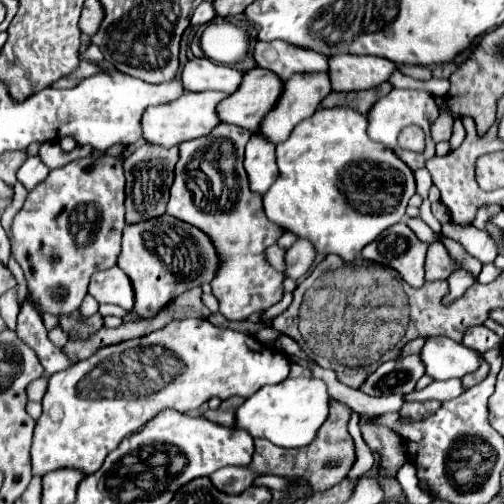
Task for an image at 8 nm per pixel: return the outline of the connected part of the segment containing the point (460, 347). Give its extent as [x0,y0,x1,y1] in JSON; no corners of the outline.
[420,336,480,380]

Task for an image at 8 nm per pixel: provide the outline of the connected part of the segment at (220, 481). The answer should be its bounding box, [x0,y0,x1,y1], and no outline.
[210,466,256,494]

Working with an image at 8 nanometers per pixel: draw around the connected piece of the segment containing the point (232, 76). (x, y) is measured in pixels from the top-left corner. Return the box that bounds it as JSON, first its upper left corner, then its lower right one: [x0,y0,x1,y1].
[180,58,244,94]

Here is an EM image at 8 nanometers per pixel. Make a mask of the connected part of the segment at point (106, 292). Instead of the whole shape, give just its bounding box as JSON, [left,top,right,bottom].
[88,266,134,310]

